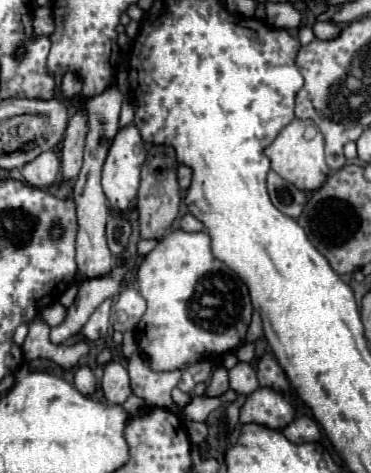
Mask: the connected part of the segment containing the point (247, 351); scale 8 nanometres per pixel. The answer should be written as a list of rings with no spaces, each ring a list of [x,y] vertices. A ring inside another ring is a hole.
[[[243,342],[237,350],[235,350],[235,356],[239,362],[251,362],[253,360],[253,354],[255,354],[255,346],[251,342]]]

